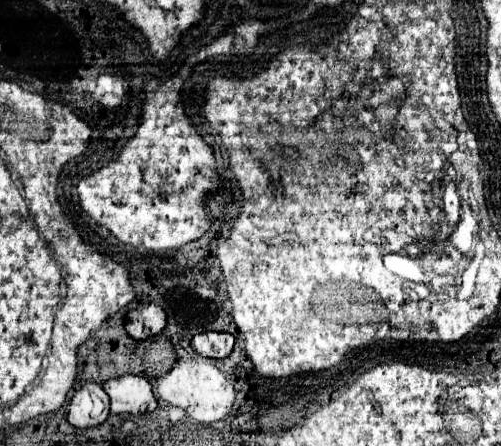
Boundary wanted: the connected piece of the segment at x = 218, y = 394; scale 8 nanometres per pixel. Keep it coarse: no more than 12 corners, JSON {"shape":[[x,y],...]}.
{"shape":[[211,359],[175,365],[157,395],[199,423],[227,417],[233,383]]}

